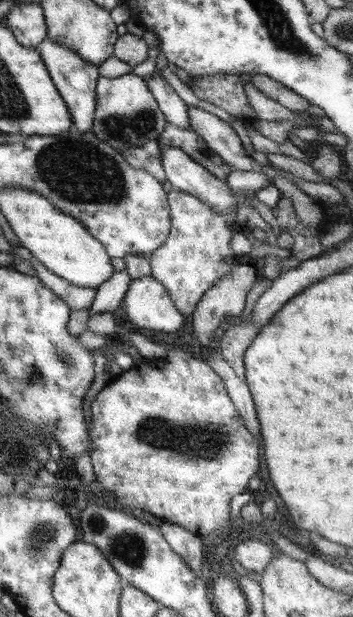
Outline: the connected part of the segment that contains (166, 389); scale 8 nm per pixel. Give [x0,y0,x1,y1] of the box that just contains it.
[89,350,259,538]

